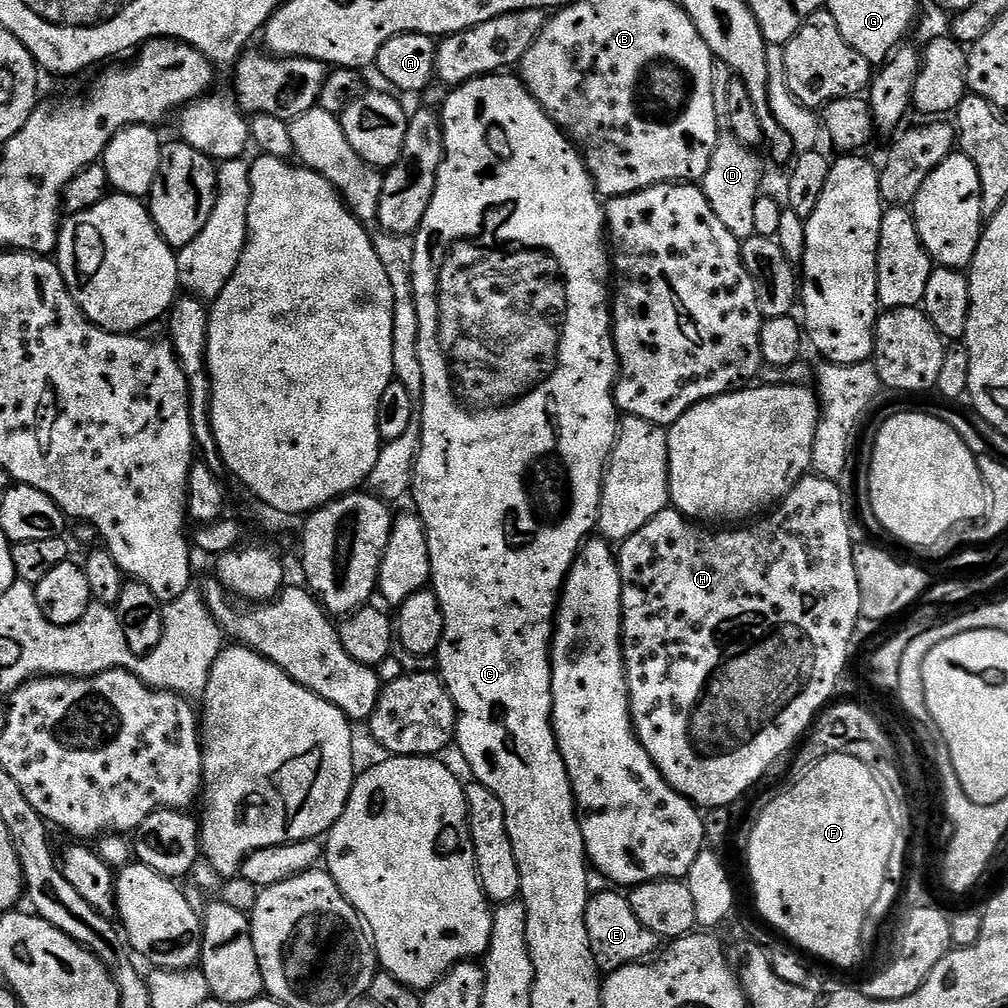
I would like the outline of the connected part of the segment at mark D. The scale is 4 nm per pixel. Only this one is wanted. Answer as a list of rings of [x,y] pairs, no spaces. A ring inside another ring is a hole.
[[[724,142],[717,147],[710,158],[702,187],[714,214],[738,238],[747,238],[754,233],[754,206],[761,195],[760,160],[744,145],[735,142]]]

